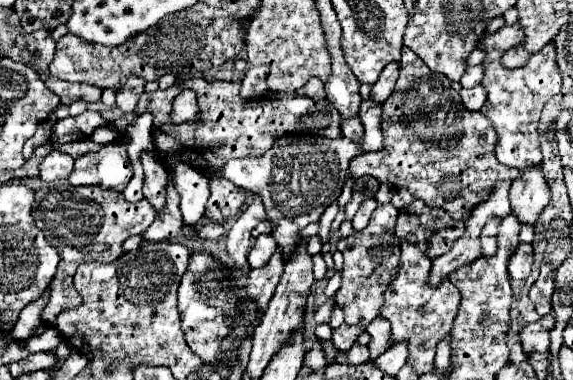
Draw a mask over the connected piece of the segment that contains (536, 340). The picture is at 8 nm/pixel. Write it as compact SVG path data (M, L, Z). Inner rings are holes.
M544 315L538 321L522 327L522 331L518 333L520 345L526 351L526 357L530 359L530 363L540 361L540 357L542 359L548 357L548 345L550 345L548 331L550 331L550 327L554 327L554 317Z

